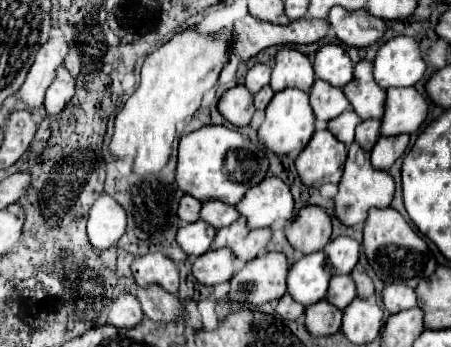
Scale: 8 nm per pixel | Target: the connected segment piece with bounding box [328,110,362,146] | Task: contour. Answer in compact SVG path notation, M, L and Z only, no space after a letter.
M346 110L344 114L340 114L338 118L334 118L328 124L328 130L346 146L350 146L354 142L354 130L356 126L362 122L362 118L358 118L358 114L354 114L352 110Z

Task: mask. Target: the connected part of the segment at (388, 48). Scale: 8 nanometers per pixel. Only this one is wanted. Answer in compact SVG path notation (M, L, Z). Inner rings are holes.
M396 36L380 46L374 60L374 78L382 88L414 86L422 80L426 62L412 36Z

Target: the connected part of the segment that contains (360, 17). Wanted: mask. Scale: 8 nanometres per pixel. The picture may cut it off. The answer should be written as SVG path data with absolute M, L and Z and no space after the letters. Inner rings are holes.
M334 6L334 8L328 12L326 20L328 20L332 32L336 34L336 38L338 38L340 42L344 42L346 46L370 46L370 44L374 44L374 42L384 34L384 20L374 18L374 16L368 14L366 10L354 10L354 12L350 12L350 10L344 10L344 8L340 8L340 6Z

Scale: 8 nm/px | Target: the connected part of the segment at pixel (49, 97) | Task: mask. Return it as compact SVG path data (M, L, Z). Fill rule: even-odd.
M60 66L54 82L46 90L46 98L44 98L46 112L50 116L58 114L70 102L72 96L74 96L74 78L70 76L70 72L64 66Z

